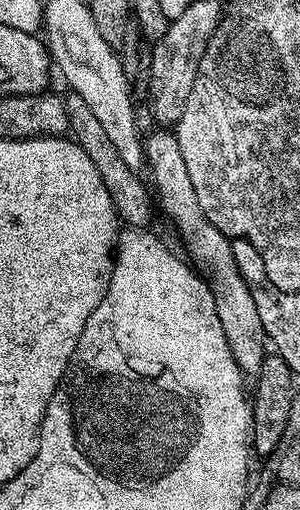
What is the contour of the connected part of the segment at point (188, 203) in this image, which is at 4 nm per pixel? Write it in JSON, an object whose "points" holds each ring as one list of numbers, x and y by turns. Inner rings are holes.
{"points":[[155,127,151,134,148,132,143,142,143,155,149,169,151,165,151,179,155,183,153,191,158,204,159,201,163,204,164,211,179,231,179,237,187,248,186,256,212,287,214,307,226,342,233,352,234,362,244,376,255,377,267,356,267,340,252,293,241,277,241,271,237,271,237,263,233,260,232,238,217,231,217,227,213,227,213,223,205,219,205,211,201,211,201,203,197,203,197,191,189,180,185,158,181,156,181,143,177,143,170,128]]}

